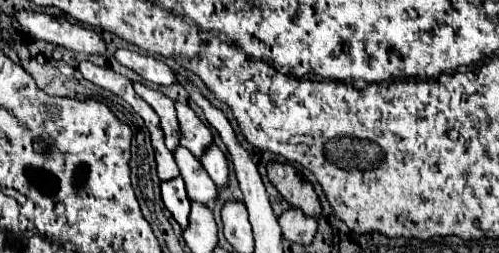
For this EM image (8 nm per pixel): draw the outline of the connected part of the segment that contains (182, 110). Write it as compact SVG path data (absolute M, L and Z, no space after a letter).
M185 104L177 106L177 118L181 128L181 146L185 146L195 158L201 158L205 150L213 144L213 134L209 128L195 116L195 112Z

